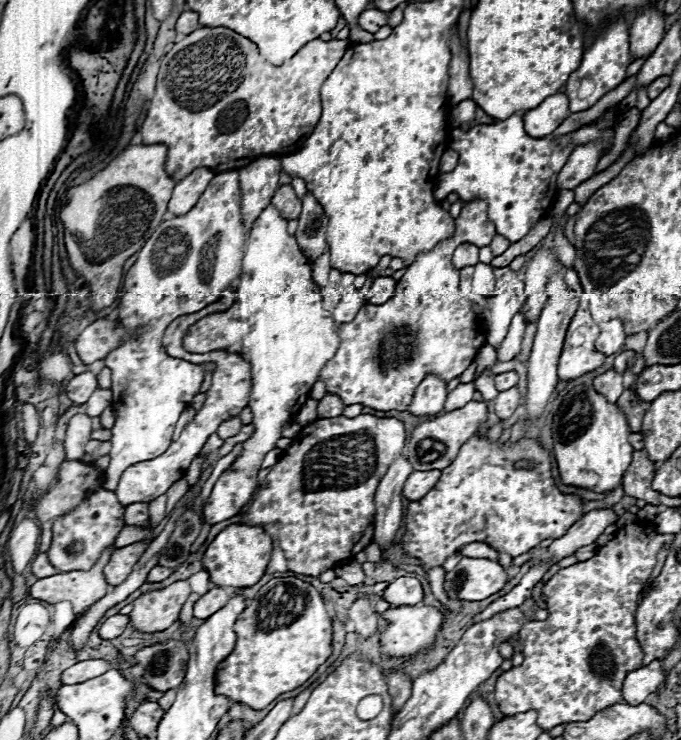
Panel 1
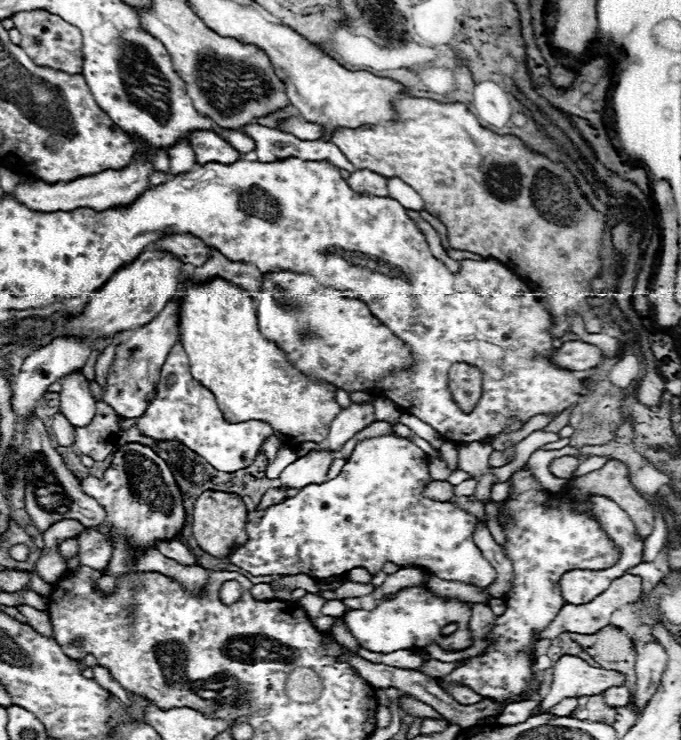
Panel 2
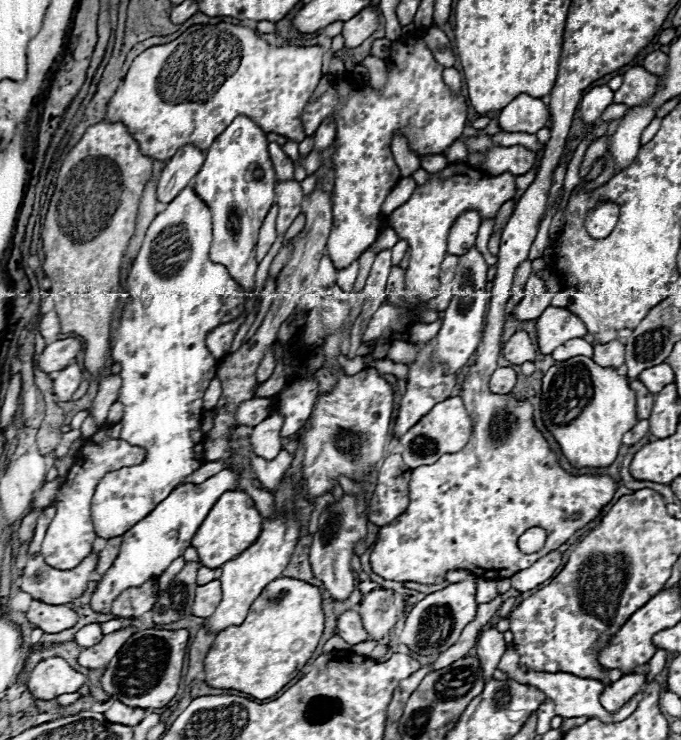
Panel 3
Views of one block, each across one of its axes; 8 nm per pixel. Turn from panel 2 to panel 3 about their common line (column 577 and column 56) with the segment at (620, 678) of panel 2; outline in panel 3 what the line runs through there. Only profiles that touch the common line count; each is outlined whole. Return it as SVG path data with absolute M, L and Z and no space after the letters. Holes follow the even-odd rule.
M54 656L44 658L36 664L36 668L28 674L26 686L30 694L38 700L54 700L62 694L76 692L86 682L86 676L72 670L66 660Z

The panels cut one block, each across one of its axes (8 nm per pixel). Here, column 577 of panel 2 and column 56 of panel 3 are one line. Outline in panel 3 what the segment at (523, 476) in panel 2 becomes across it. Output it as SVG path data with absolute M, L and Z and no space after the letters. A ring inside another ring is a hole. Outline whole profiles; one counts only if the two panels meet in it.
M104 422L98 428L98 432L86 440L86 444L80 448L80 452L76 456L74 466L70 468L70 474L66 476L66 482L60 486L60 492L54 500L56 516L54 516L52 524L48 526L46 538L42 542L42 556L44 556L46 564L52 568L72 570L88 554L100 552L95 550L96 532L94 532L94 522L90 516L90 502L92 502L92 494L96 490L96 484L106 472L116 470L116 468L124 468L124 466L134 466L134 464L140 464L144 460L144 454L136 452L134 446L130 446L124 440L112 438L110 428L112 428L112 424Z

